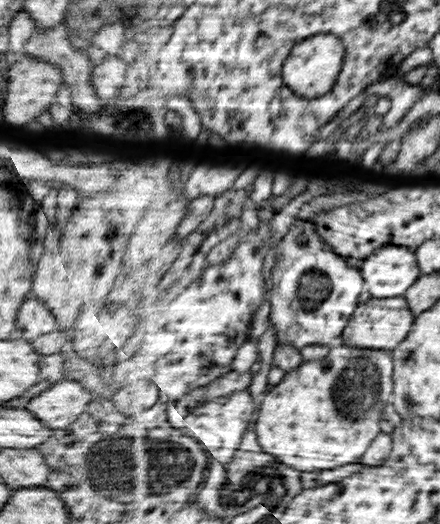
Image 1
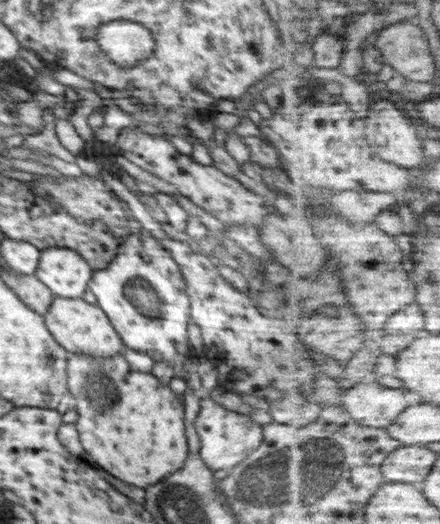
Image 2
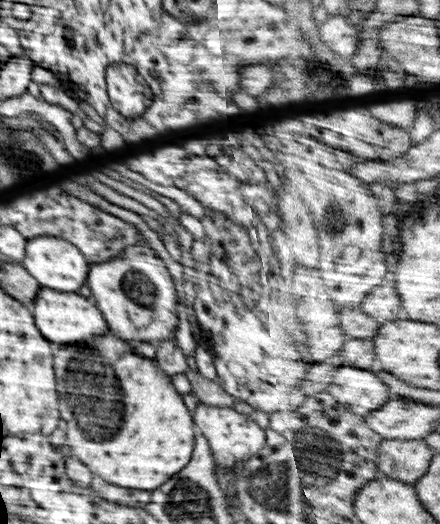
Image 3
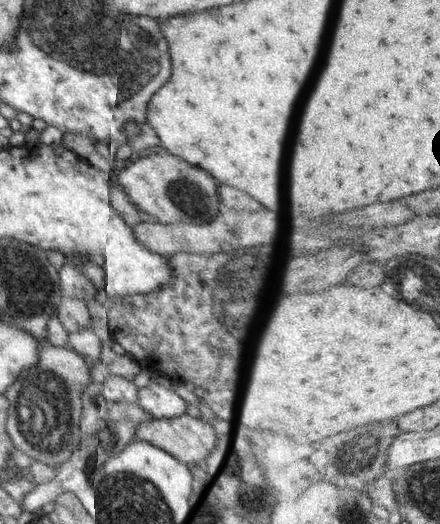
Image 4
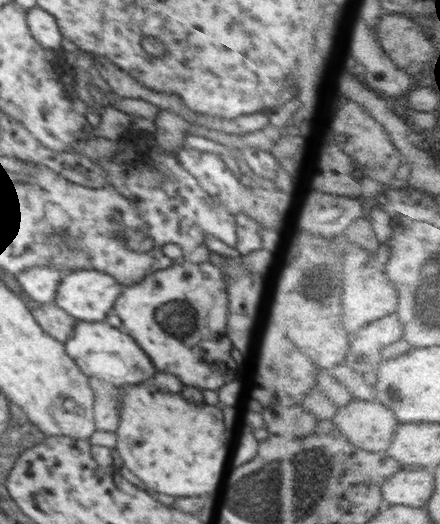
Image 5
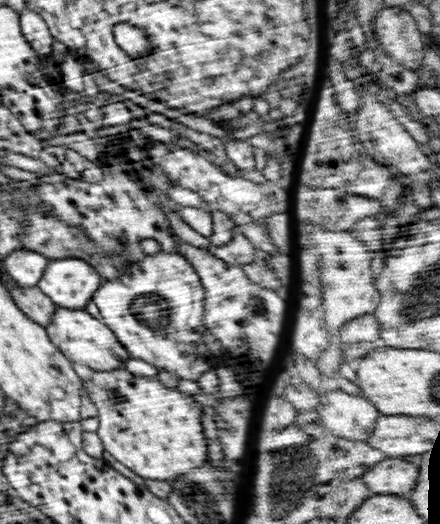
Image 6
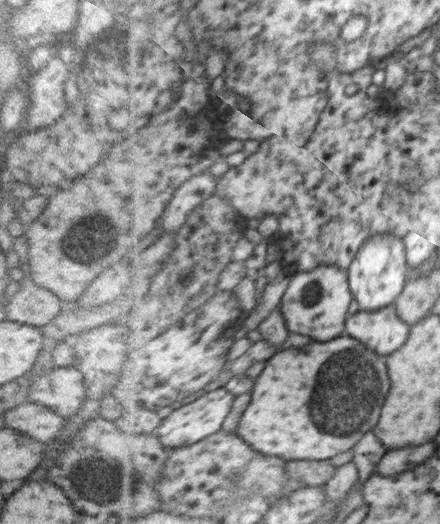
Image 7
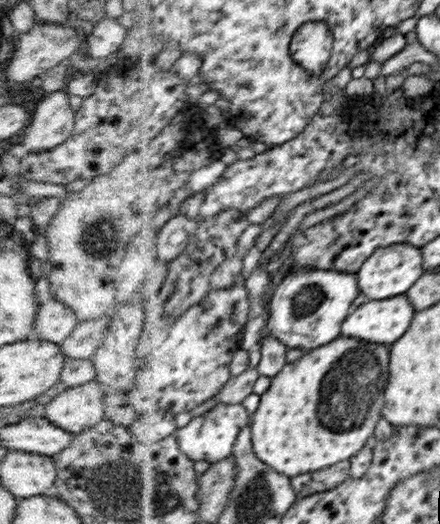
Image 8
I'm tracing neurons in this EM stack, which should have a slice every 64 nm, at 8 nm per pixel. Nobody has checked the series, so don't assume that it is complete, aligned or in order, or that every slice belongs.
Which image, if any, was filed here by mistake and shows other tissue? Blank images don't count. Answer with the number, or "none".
4

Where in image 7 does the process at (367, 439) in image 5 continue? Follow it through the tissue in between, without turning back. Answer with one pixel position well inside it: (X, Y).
(59, 389)

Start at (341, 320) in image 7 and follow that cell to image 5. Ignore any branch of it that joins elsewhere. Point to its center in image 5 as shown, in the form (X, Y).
(180, 314)

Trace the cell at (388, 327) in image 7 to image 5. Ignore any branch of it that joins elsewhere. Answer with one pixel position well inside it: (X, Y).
(105, 352)

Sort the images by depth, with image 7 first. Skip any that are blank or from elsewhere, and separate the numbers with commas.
7, 8, 3, 1, 2, 6, 5

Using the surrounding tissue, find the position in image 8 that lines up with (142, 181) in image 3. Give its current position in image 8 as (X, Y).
(303, 187)

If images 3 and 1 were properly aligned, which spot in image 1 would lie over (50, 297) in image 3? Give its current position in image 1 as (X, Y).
(397, 303)

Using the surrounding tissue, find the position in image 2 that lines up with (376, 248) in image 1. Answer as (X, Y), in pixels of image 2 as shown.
(74, 249)

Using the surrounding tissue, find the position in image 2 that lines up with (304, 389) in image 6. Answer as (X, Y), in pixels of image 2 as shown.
(333, 388)

